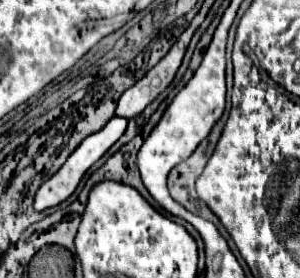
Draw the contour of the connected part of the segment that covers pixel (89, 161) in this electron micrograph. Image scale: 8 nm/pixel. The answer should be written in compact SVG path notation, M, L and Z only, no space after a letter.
M113 117L101 131L89 135L89 139L83 139L83 141L81 141L81 147L77 147L77 149L69 155L67 163L65 163L51 179L47 179L47 181L41 185L41 189L37 191L37 197L35 197L35 209L37 209L37 211L43 211L43 209L47 209L47 207L55 207L55 205L63 203L63 201L77 189L77 185L79 185L81 177L85 175L85 171L87 171L97 159L101 159L101 155L107 153L107 149L125 133L125 127L127 127L127 119L123 119L123 117Z

